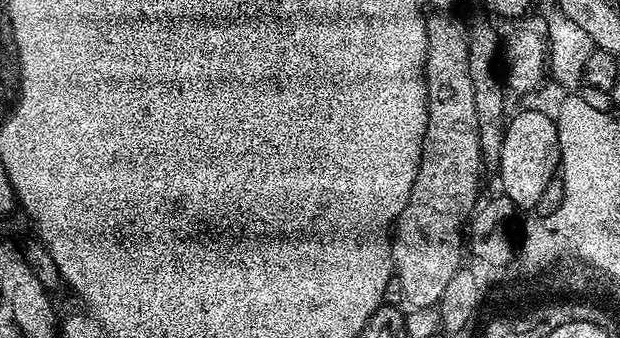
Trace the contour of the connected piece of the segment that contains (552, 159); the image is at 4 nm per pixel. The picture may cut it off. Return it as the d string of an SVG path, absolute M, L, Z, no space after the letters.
M523 108L507 121L502 132L500 164L497 177L502 177L502 190L509 202L519 211L533 211L550 181L556 178L562 165L562 149L558 135L558 123L542 112Z

